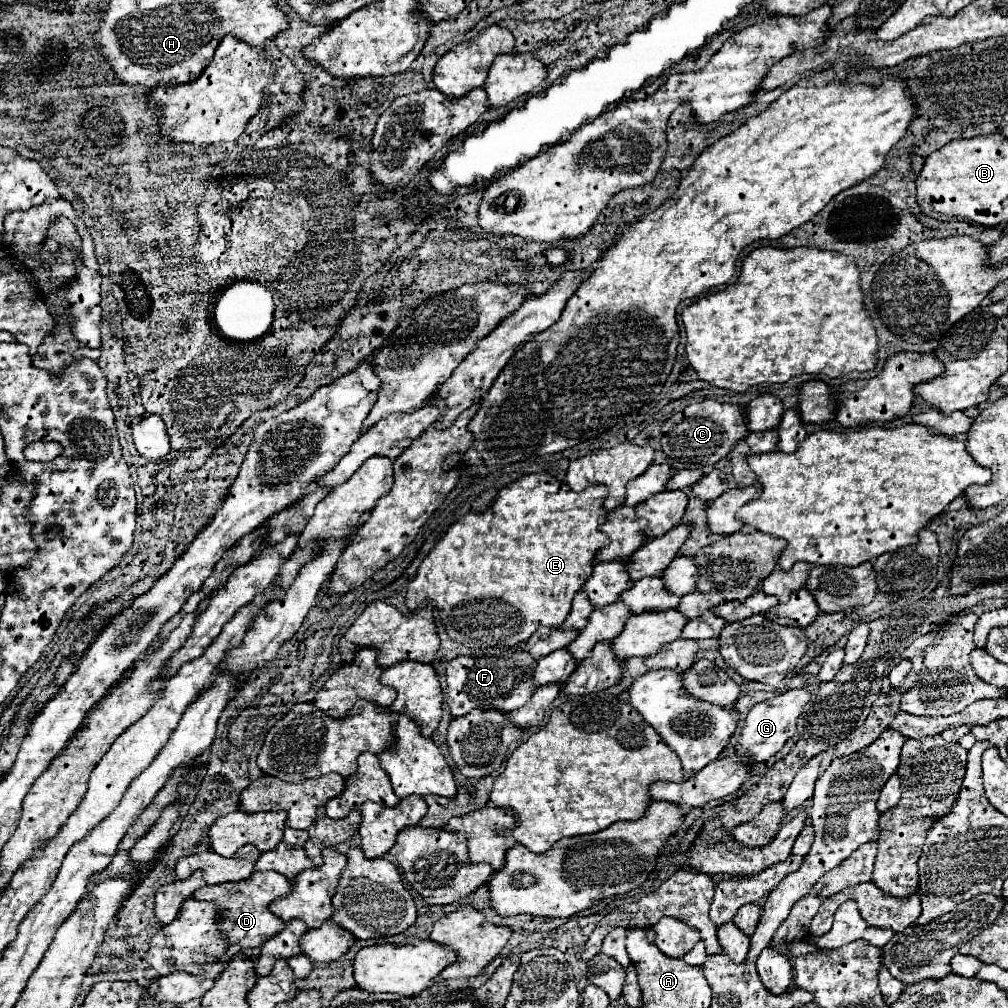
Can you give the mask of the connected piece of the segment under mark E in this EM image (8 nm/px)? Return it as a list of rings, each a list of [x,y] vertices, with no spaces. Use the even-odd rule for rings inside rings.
[[[525,474],[507,484],[485,512],[465,514],[431,548],[417,576],[409,582],[405,596],[407,608],[417,610],[421,604],[433,600],[447,636],[471,650],[485,650],[491,646],[513,648],[523,644],[541,626],[557,628],[557,624],[563,624],[567,618],[575,592],[591,574],[595,552],[609,544],[607,534],[599,530],[605,512],[605,496],[607,488],[603,484],[593,484],[577,494],[551,474]]]

